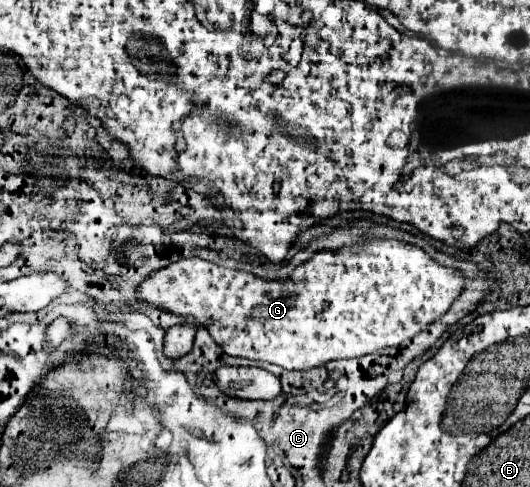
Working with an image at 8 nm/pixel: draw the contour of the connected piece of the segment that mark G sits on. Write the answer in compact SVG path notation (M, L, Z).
M398 239L358 241L338 251L320 249L308 261L300 263L288 279L260 279L252 273L226 269L200 257L180 259L166 269L152 273L140 287L138 299L182 317L194 317L208 329L212 339L234 357L260 359L284 369L312 369L332 359L360 357L390 345L400 345L440 319L464 291L464 273L446 267L412 243Z

